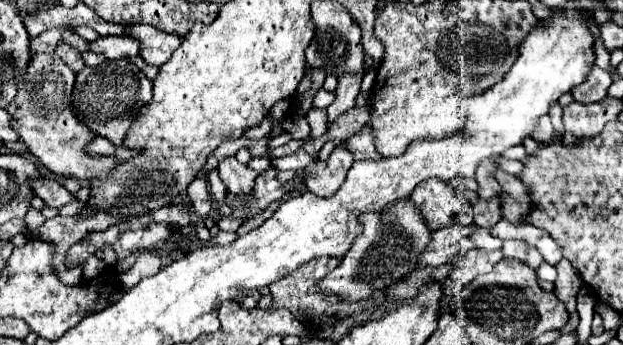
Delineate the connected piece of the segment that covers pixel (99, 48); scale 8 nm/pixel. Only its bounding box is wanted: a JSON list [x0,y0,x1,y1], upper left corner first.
[89,37,139,59]

